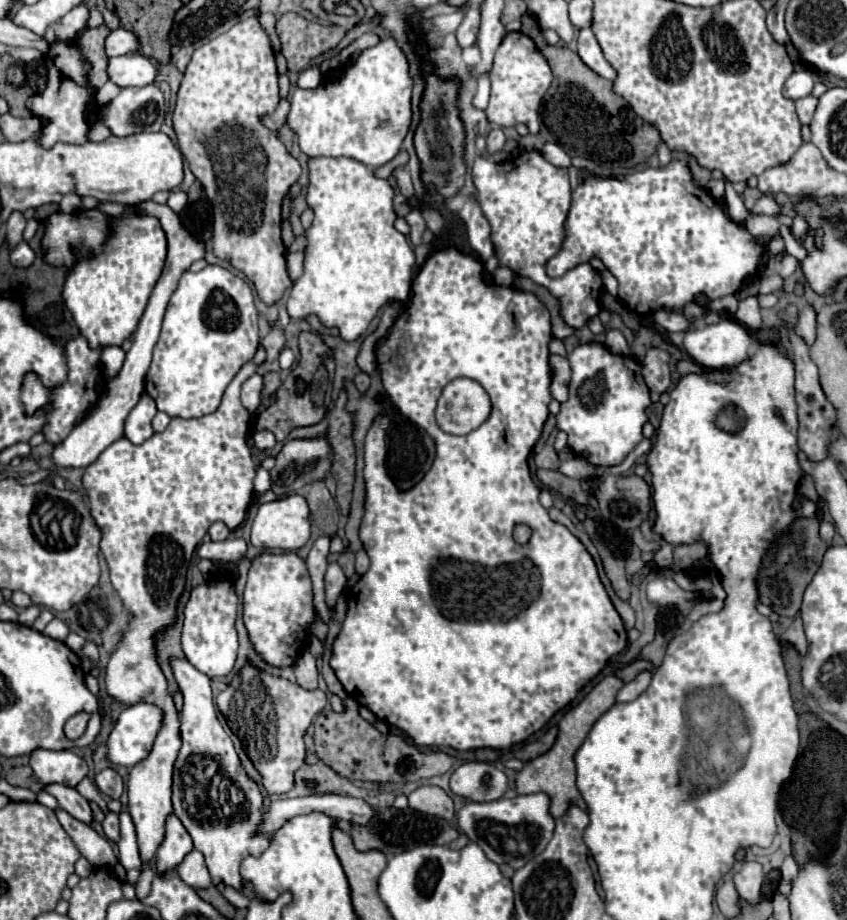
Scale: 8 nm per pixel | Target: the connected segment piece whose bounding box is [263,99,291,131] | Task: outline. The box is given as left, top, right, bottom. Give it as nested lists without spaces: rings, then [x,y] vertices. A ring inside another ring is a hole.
[[[281,99],[279,107],[275,109],[275,113],[271,113],[271,115],[263,117],[263,121],[269,121],[269,125],[267,125],[267,127],[269,127],[271,131],[279,131],[279,129],[287,123],[287,113],[289,113],[289,109],[291,109],[289,101],[287,101],[287,99]]]

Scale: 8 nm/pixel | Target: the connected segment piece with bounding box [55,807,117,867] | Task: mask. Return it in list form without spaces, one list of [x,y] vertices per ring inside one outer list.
[[[55,809],[55,815],[69,837],[75,841],[79,853],[93,865],[93,867],[115,867],[117,857],[105,837],[101,837],[91,825],[71,817],[65,809]]]

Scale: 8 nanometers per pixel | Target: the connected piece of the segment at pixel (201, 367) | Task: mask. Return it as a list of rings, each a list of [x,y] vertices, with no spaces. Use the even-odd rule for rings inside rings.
[[[207,265],[197,273],[185,271],[175,293],[169,299],[161,335],[153,349],[153,363],[145,377],[145,391],[155,399],[157,409],[167,413],[169,417],[193,419],[213,413],[221,403],[225,387],[231,383],[235,373],[253,357],[257,345],[257,309],[253,303],[251,287],[241,277],[219,265]]]

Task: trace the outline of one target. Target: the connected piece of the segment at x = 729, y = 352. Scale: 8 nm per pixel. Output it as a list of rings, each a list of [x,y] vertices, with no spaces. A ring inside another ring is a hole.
[[[725,319],[685,333],[685,351],[707,369],[731,369],[749,357],[751,335],[745,325]]]

